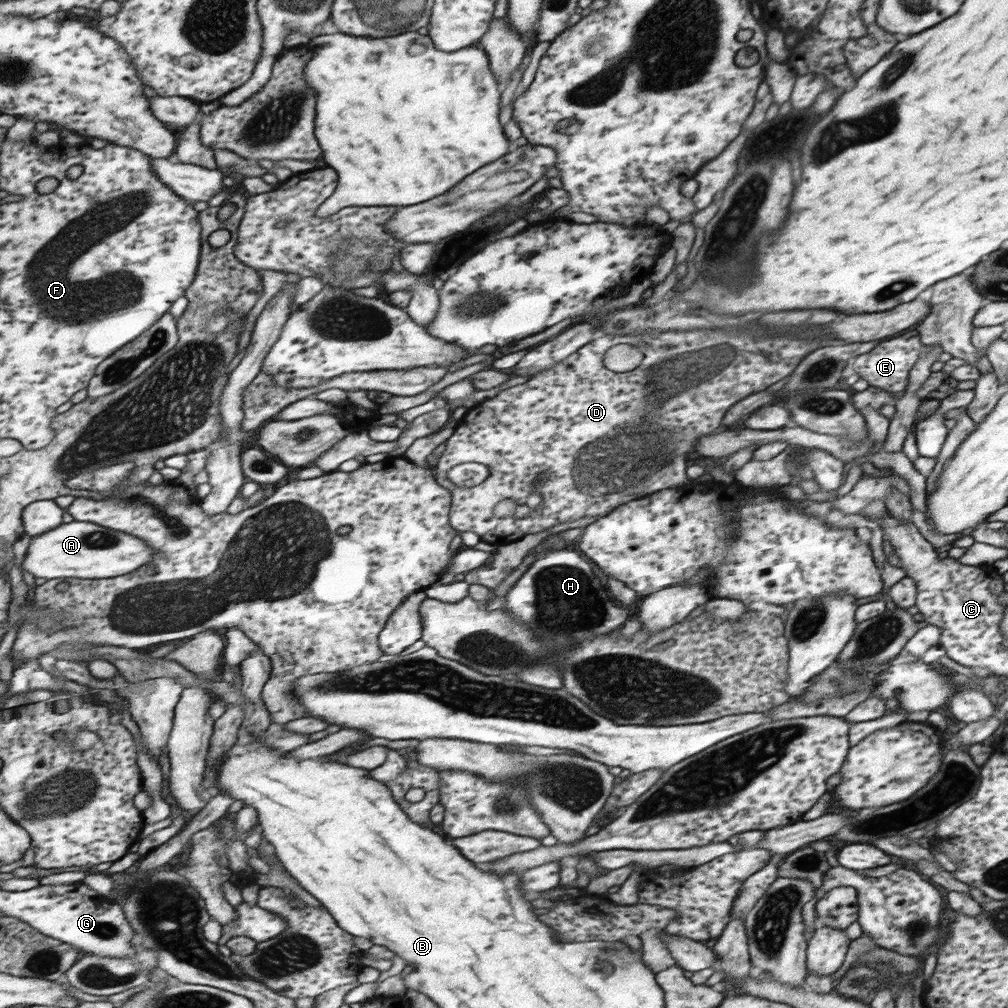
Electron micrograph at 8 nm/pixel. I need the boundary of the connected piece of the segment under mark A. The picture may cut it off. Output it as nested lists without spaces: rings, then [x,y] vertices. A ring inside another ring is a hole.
[[[72,521],[61,524],[54,530],[49,530],[31,538],[25,555],[25,570],[35,578],[46,580],[65,578],[106,579],[129,574],[149,563],[155,555],[155,550],[141,538],[112,530],[93,522]]]

